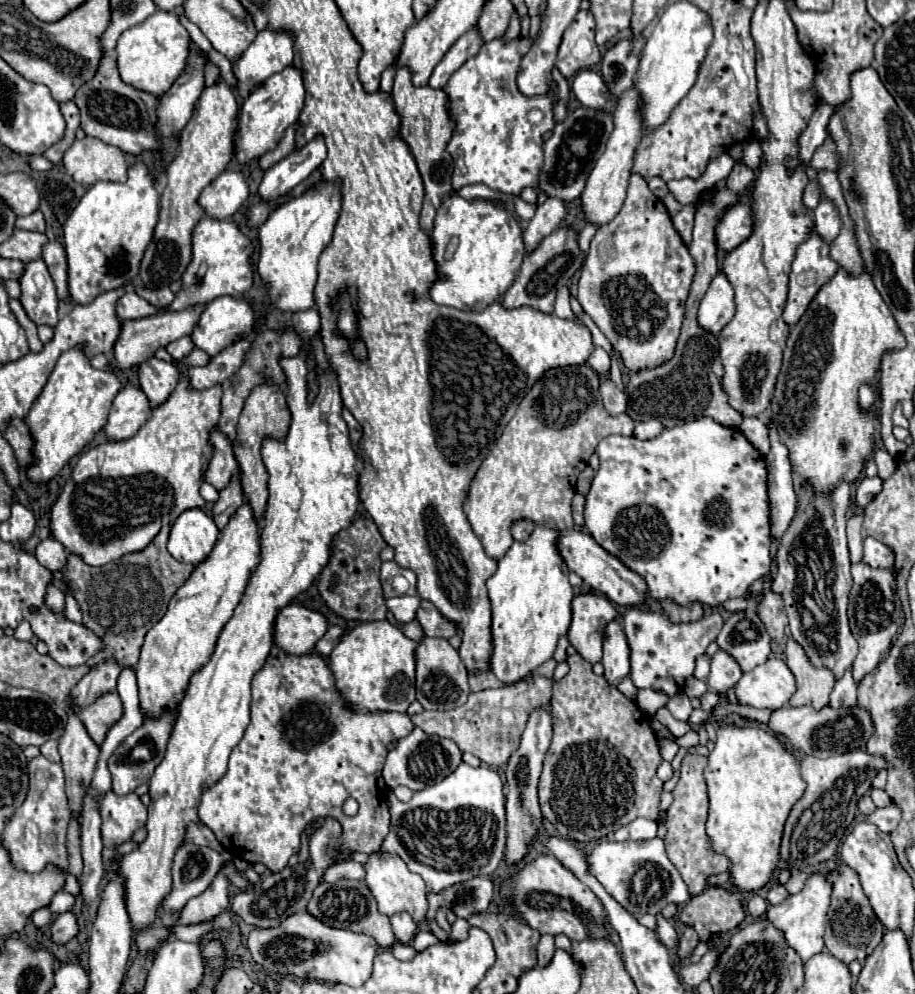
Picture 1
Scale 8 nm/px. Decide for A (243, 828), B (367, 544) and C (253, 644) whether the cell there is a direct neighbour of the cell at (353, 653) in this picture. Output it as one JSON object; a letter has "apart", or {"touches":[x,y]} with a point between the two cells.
{"A":{"touches":[347,704]},"B":{"touches":[368,621]},"C":"apart"}

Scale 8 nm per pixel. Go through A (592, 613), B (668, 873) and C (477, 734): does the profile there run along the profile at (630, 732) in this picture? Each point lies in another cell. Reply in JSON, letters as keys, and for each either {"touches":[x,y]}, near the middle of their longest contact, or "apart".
{"A":{"touches":[584,658]},"B":{"touches":[600,840]},"C":{"touches":[551,694]}}

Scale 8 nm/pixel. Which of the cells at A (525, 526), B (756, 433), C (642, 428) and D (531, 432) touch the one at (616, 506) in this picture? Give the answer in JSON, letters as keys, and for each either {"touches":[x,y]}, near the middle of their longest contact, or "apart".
{"A":"apart","B":{"touches":[751,442]},"C":{"touches":[647,439]},"D":{"touches":[610,435]}}

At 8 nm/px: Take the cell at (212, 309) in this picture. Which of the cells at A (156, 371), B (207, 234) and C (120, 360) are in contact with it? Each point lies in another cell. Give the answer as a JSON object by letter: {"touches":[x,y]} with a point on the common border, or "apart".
{"A":"apart","B":{"touches":[224,295]},"C":{"touches":[198,319]}}

